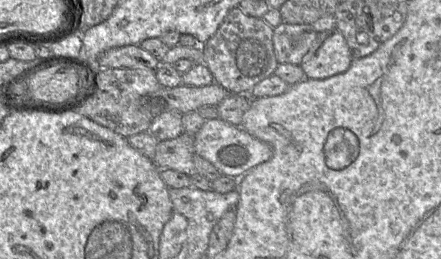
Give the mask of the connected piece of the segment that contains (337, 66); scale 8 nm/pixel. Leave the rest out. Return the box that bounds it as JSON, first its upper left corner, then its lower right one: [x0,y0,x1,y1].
[300,31,353,79]

